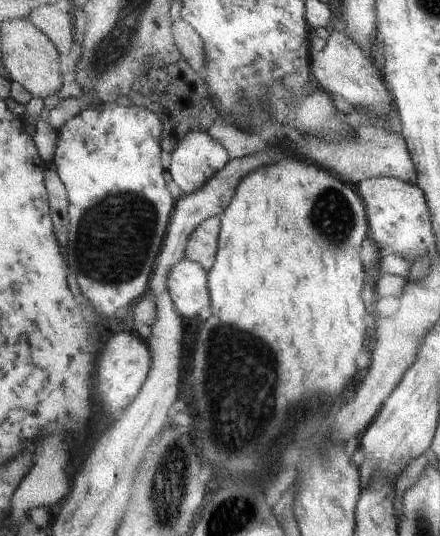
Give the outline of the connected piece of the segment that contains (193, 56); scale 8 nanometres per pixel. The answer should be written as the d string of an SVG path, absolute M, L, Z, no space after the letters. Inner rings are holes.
M181 16L172 22L172 27L175 44L180 48L182 56L195 72L203 72L206 58L201 35Z

